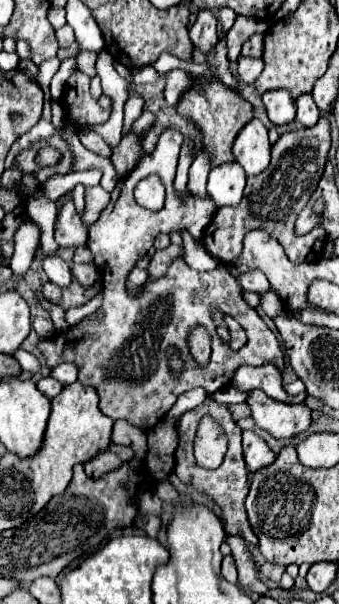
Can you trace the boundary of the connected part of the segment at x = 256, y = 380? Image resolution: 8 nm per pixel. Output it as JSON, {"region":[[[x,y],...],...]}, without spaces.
{"region":[[[264,364],[259,367],[241,366],[233,378],[233,386],[239,392],[261,389],[271,398],[283,400],[283,402],[305,402],[305,392],[301,392],[297,396],[285,394],[281,375],[279,369],[275,368],[273,364]]]}

